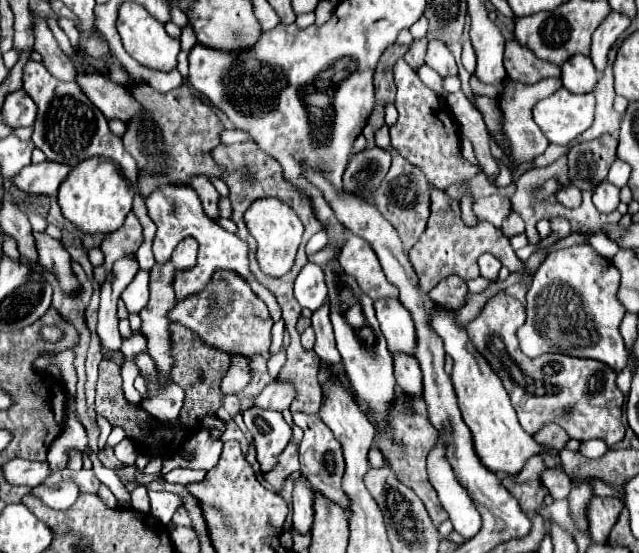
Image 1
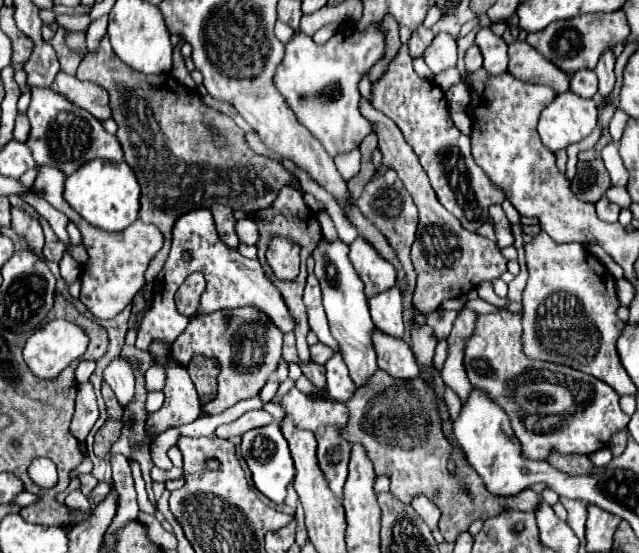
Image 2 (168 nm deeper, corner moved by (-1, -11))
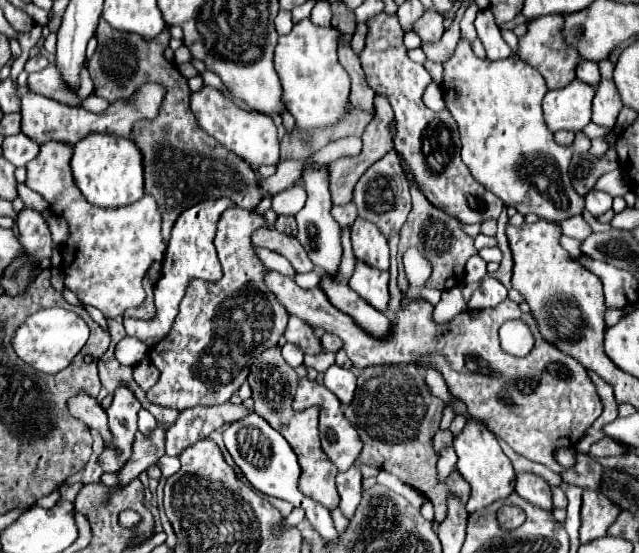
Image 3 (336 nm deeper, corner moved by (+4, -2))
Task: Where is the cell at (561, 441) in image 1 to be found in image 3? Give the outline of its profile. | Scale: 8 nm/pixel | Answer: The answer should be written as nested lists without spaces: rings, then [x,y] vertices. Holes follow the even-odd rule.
[[[577,454],[575,468],[565,470],[565,474],[561,474],[561,478],[567,484],[575,484],[575,486],[581,486],[581,488],[599,490],[603,474],[605,474],[605,468],[599,462],[595,462],[593,458],[585,456],[585,454]]]

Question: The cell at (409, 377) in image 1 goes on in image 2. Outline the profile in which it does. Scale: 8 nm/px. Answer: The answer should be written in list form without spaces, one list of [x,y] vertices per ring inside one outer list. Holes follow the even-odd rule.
[[[374,331],[374,347],[378,347],[378,365],[390,377],[396,379],[416,379],[420,375],[418,365],[414,363],[414,355],[406,341],[388,339],[380,331]]]

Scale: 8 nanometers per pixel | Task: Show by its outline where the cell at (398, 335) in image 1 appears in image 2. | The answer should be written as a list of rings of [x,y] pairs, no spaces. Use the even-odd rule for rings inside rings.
[[[392,287],[392,291],[376,295],[374,299],[368,301],[368,305],[370,305],[370,315],[378,331],[396,339],[404,339],[402,297],[400,297],[398,287]]]

